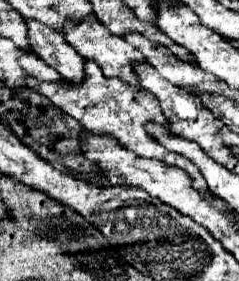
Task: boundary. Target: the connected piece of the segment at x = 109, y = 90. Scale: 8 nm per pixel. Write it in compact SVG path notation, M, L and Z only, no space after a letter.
M86 59L86 81L82 85L70 85L70 81L66 81L66 85L54 85L54 83L46 83L46 81L30 81L30 89L48 97L60 111L74 117L86 131L92 131L96 135L112 135L120 141L120 145L124 145L126 149L134 151L140 157L160 159L168 165L176 165L176 167L188 171L192 181L194 181L194 187L202 195L208 193L206 179L200 175L200 171L194 163L180 157L178 153L164 149L156 139L152 139L146 133L144 125L148 121L156 121L156 123L168 127L168 121L166 121L166 117L158 105L158 99L154 95L150 95L146 89L134 89L132 85L126 85L124 81L114 79L114 77L106 79L102 75L102 71L98 69L98 63L90 61L90 59Z

